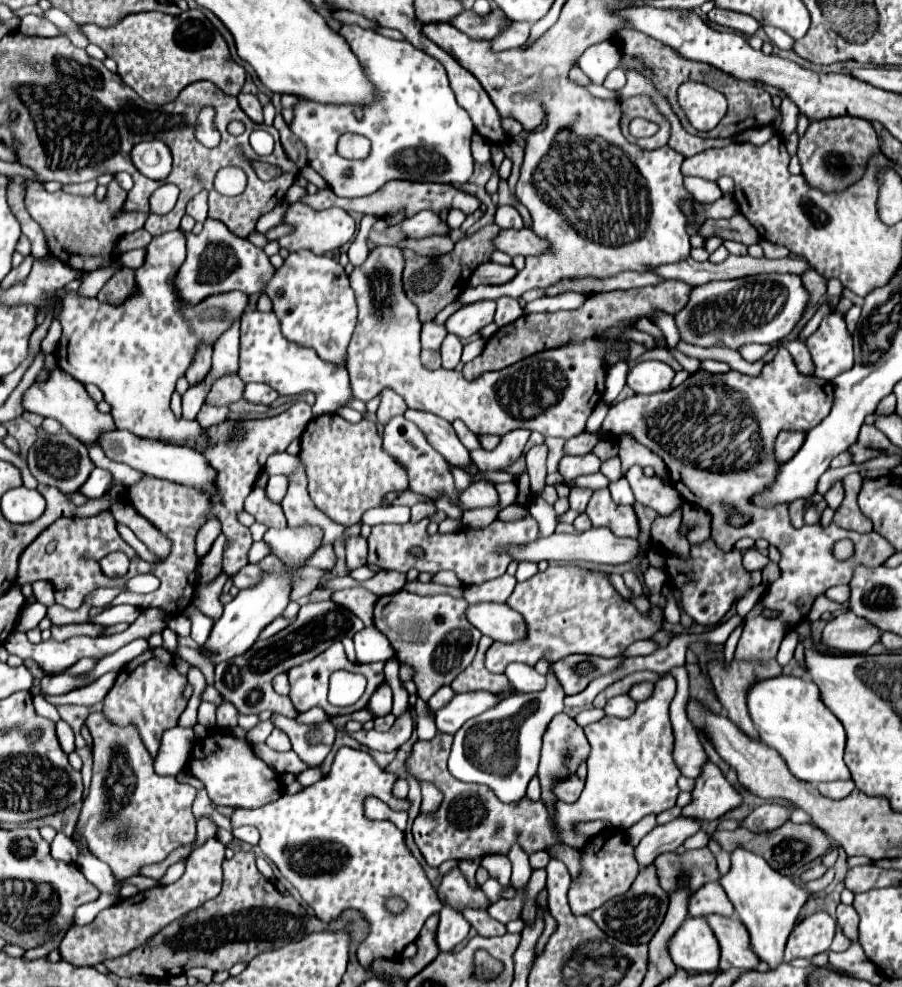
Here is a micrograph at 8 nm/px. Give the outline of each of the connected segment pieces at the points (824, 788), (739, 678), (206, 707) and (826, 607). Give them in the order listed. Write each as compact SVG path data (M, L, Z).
M839 780L839 782L823 782L817 788L823 796L833 798L833 800L841 800L841 798L849 796L849 792L853 792L855 784L853 784L853 780L845 780L845 782Z
M733 660L731 666L723 666L719 662L709 662L709 676L711 676L711 682L715 686L715 692L717 692L717 698L721 702L721 706L727 710L727 718L737 724L749 738L753 740L759 740L759 734L755 732L755 726L753 726L753 720L751 716L747 714L747 692L749 688L755 684L755 682L763 682L763 680L769 680L769 678L775 678L781 674L781 666L777 664L777 660L771 660L769 664L755 664L755 662L737 662Z
M202 701L197 714L199 724L209 728L216 724L216 709L217 707L207 701Z
M822 594L813 603L813 606L811 607L811 610L809 612L809 616L807 618L810 621L816 621L816 620L820 619L821 615L824 612L829 611L829 612L833 613L836 610L842 609L842 607L845 609L848 609L849 608L848 602L846 602L844 604L837 604L837 603L830 601L825 596L825 594Z

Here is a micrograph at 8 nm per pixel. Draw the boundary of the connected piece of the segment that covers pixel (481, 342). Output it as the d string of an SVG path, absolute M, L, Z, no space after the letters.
M477 338L477 340L471 340L471 342L467 342L465 344L465 348L463 348L463 362L471 362L473 358L477 358L481 352L483 352L483 346L485 346L485 338Z

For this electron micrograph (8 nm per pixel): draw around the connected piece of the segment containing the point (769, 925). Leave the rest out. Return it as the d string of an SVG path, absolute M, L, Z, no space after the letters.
M741 846L731 852L731 870L719 878L719 884L733 902L737 916L749 930L751 950L759 956L759 960L767 962L771 970L777 968L783 960L785 942L795 926L801 906L809 898L809 892L795 886L791 878L775 872L761 856Z

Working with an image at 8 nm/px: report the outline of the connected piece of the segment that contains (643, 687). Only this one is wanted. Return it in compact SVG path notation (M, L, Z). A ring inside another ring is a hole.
M641 682L641 684L635 684L635 686L631 688L629 696L631 696L633 700L641 702L641 700L647 700L647 698L651 696L651 692L653 692L653 684L651 684L651 682Z

